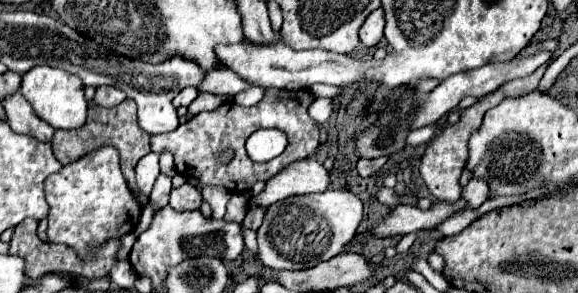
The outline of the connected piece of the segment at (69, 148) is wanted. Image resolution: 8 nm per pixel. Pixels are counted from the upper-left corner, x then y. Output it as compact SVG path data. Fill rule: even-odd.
M125 99L123 103L119 103L119 105L111 107L111 109L89 105L87 121L85 121L83 127L71 129L71 131L55 131L55 135L51 139L53 155L55 155L55 159L59 159L61 165L67 165L67 163L83 157L85 153L89 153L89 151L93 151L95 147L101 147L101 145L113 145L113 147L117 147L121 151L121 169L123 169L123 175L125 175L125 179L129 183L129 189L139 199L141 209L145 209L145 205L149 203L149 197L143 195L143 193L139 193L137 183L133 183L133 181L135 181L135 165L137 165L137 161L143 155L149 153L149 133L145 133L137 125L137 107L135 107L135 101Z

